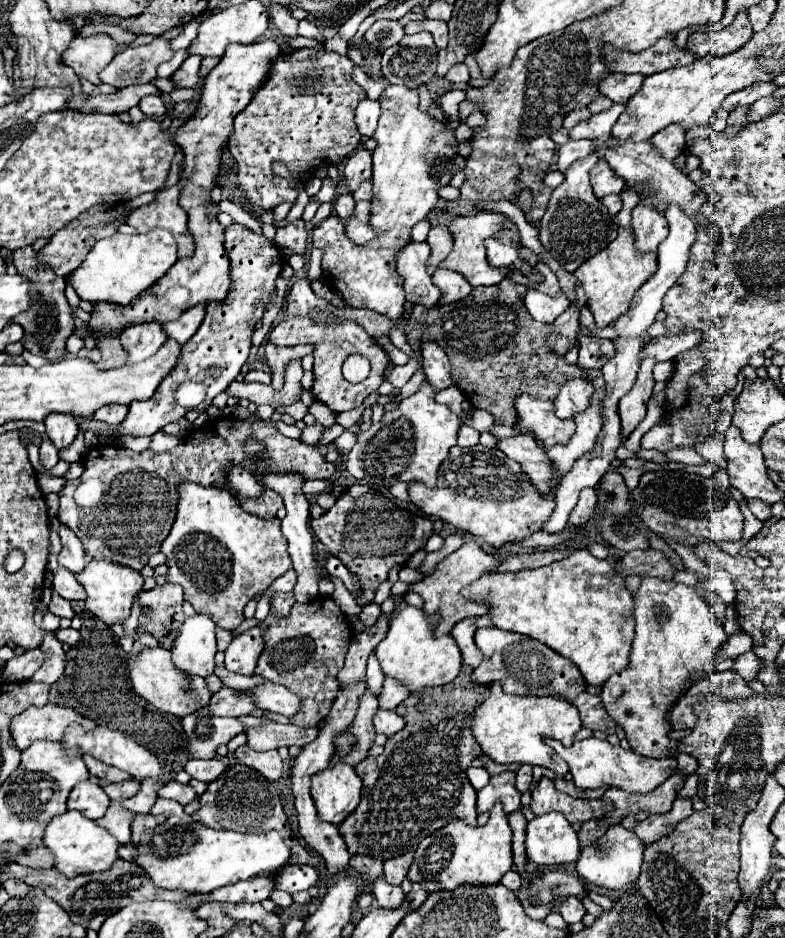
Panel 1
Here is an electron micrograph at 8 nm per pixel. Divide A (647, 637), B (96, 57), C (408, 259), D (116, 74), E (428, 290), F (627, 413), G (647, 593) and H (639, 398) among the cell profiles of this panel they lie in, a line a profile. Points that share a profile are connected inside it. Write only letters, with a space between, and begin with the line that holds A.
A G
B
C E
D
F H

